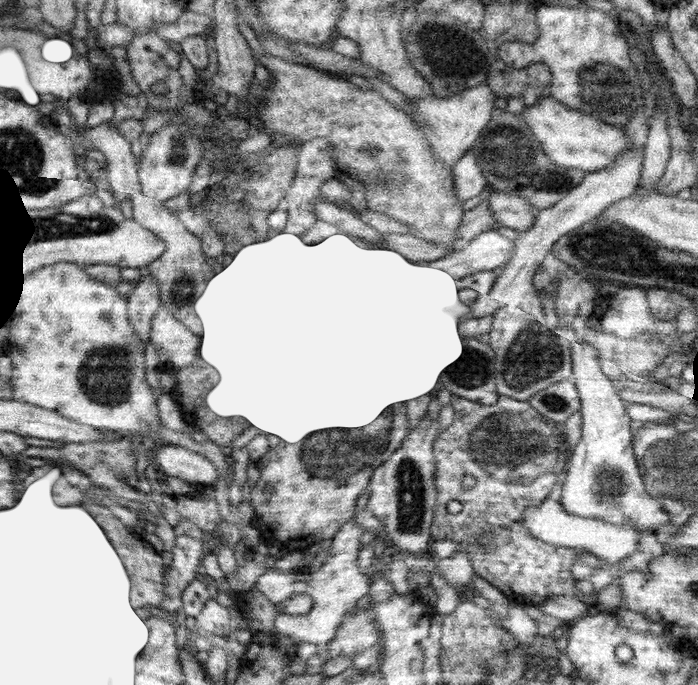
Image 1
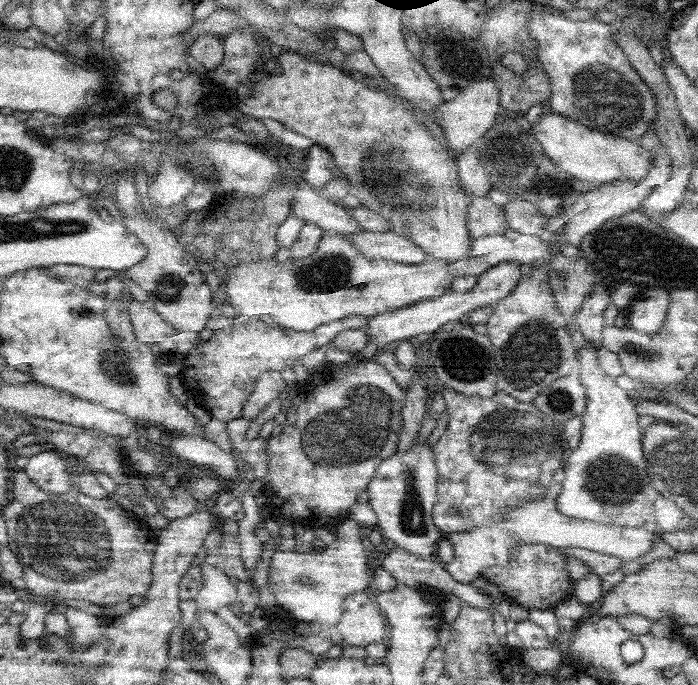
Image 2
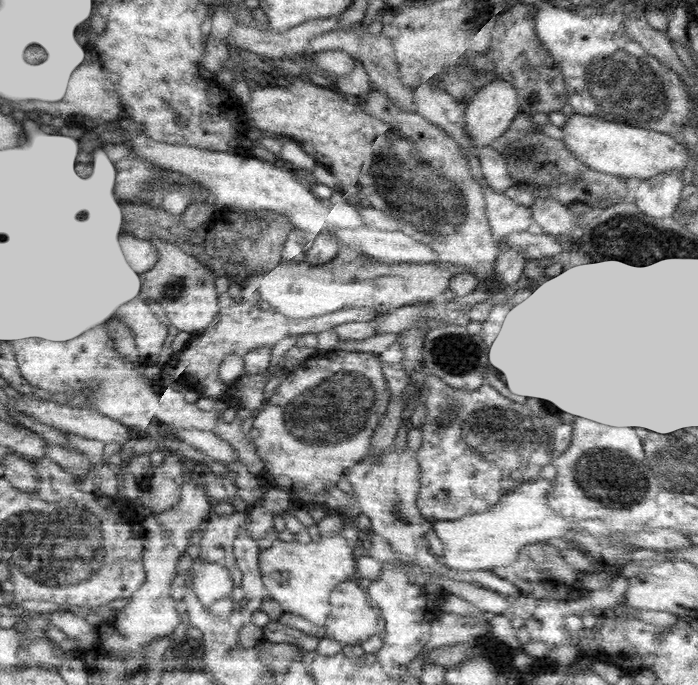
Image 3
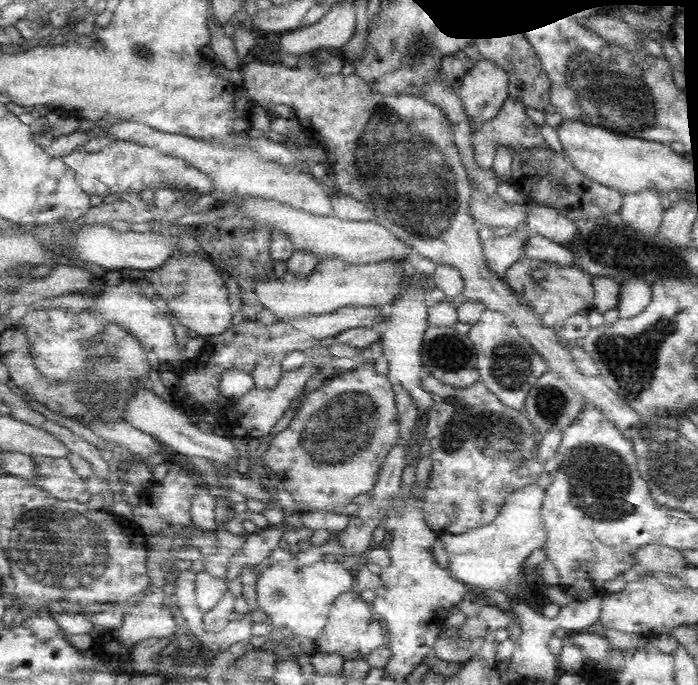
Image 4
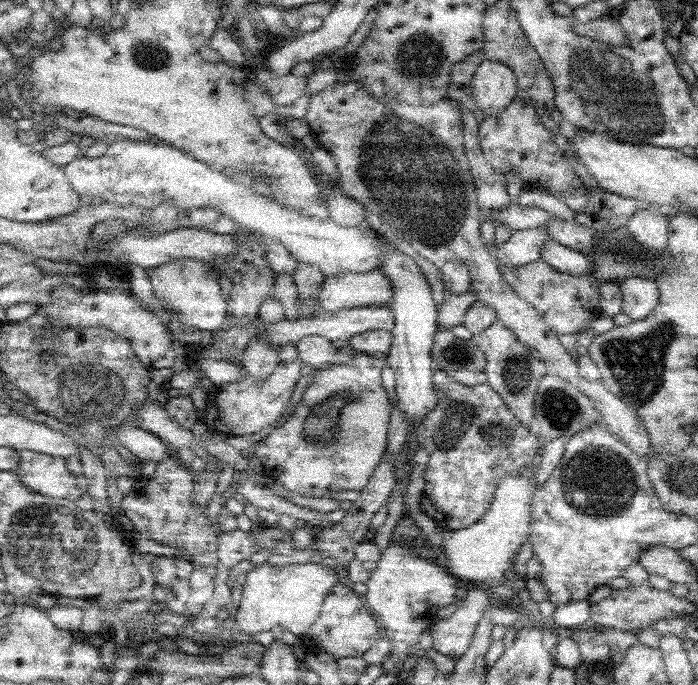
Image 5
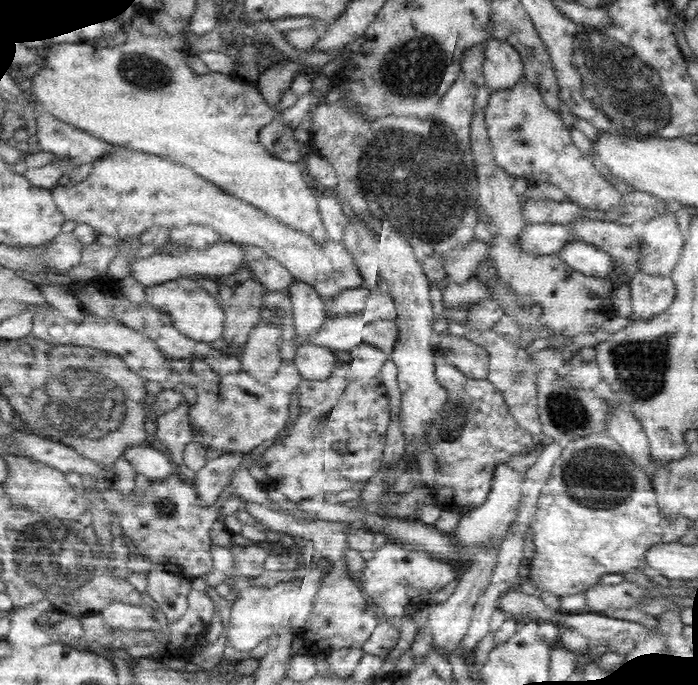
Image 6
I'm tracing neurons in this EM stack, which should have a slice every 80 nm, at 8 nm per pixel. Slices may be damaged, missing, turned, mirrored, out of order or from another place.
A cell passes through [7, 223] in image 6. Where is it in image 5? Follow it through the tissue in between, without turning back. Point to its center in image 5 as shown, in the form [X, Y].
[9, 180]

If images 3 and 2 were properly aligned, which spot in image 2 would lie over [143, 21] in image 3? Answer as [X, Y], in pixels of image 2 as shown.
[141, 18]

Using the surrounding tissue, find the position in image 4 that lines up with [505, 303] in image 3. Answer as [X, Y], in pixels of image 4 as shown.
[493, 303]

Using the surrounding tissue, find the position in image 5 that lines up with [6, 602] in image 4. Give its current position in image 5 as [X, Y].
[0, 598]

